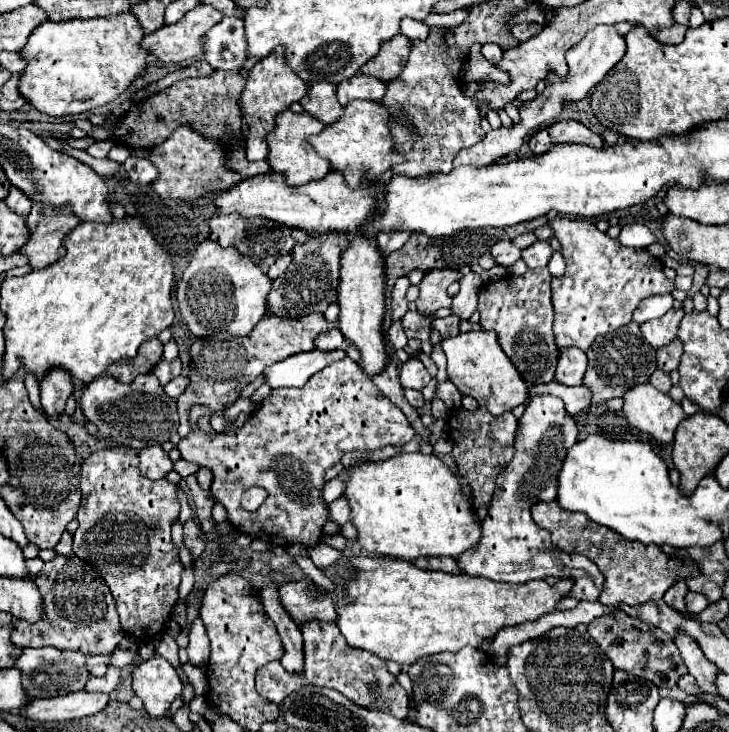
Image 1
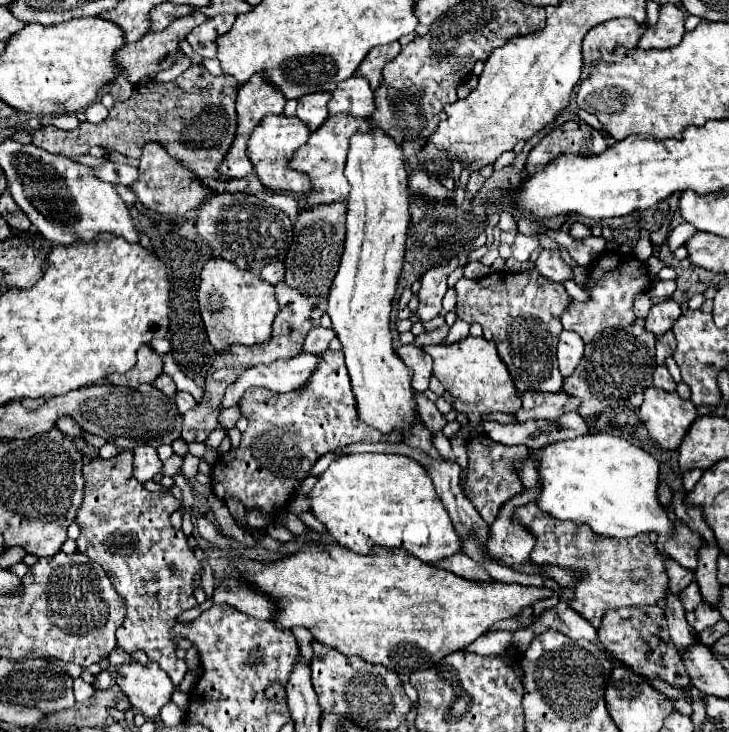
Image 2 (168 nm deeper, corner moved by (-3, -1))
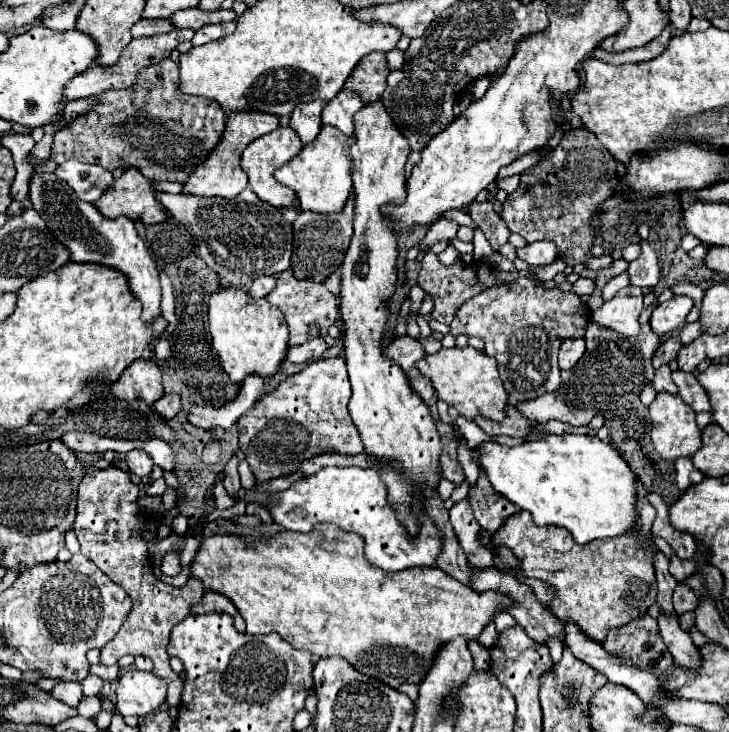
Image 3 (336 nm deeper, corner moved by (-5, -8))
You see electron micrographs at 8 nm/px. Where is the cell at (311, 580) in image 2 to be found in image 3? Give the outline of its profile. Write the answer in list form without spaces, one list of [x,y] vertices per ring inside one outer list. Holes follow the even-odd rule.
[[[314,525],[312,531],[308,533],[298,533],[298,531],[280,531],[270,539],[258,539],[258,541],[244,541],[244,537],[234,535],[234,533],[216,533],[216,535],[208,535],[202,539],[200,549],[196,553],[196,557],[190,563],[190,577],[200,579],[204,583],[204,591],[216,591],[220,595],[226,595],[230,601],[234,601],[238,613],[242,615],[242,619],[246,621],[246,633],[250,635],[260,635],[260,633],[278,633],[284,641],[288,641],[292,647],[296,649],[306,649],[310,651],[316,659],[322,657],[334,657],[340,655],[346,661],[350,661],[354,667],[360,669],[360,673],[374,677],[394,689],[398,689],[402,683],[420,683],[422,677],[426,675],[426,671],[430,669],[436,651],[450,639],[462,635],[468,639],[474,639],[482,633],[482,629],[486,627],[486,623],[498,613],[504,611],[504,607],[510,605],[510,599],[506,599],[504,595],[496,593],[496,591],[486,591],[486,593],[478,593],[462,583],[458,583],[456,579],[452,579],[450,575],[446,575],[442,569],[438,567],[410,567],[404,571],[382,571],[374,565],[370,565],[364,557],[364,543],[362,537],[358,537],[356,533],[346,533],[342,529],[338,529],[336,525]]]

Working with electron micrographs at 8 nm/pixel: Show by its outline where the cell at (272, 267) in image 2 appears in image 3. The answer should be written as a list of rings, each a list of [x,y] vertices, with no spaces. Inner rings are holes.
[[[258,277],[250,289],[248,289],[248,295],[252,299],[260,299],[260,297],[266,297],[270,291],[274,289],[274,277]]]

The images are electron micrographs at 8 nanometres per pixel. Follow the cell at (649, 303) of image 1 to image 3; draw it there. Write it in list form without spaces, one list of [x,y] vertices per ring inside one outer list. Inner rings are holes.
[[[624,287],[610,301],[602,305],[596,313],[592,313],[592,321],[610,327],[622,335],[638,335],[640,323],[638,317],[644,309],[642,305],[642,289],[640,287]]]

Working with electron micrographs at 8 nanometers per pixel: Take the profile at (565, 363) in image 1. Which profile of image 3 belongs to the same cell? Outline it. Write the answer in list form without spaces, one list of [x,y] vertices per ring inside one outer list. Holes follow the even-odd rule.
[[[564,339],[560,345],[560,357],[558,357],[560,369],[574,367],[584,351],[586,351],[584,339]]]

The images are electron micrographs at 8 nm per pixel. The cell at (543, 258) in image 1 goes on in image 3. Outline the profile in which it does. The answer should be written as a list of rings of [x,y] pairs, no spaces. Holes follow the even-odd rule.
[[[580,277],[580,279],[574,283],[574,289],[572,289],[572,291],[582,297],[582,295],[592,295],[592,293],[594,293],[594,287],[596,287],[596,285],[594,285],[592,279]]]

